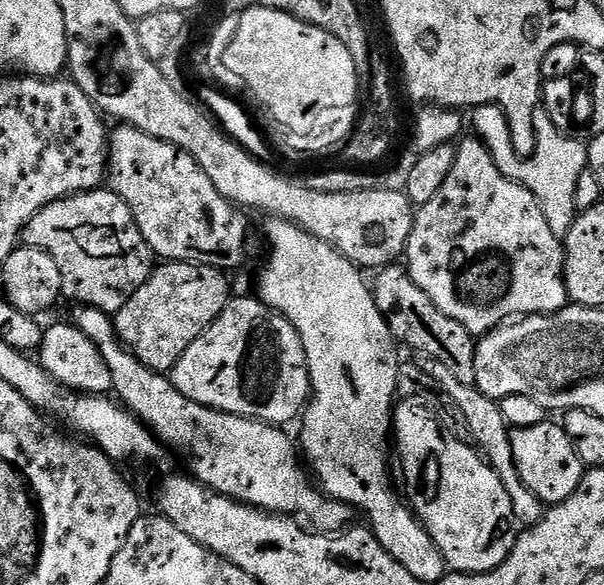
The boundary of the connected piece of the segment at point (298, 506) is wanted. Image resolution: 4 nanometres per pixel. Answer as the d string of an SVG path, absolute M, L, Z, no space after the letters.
M81 305L76 308L77 312L71 316L71 322L103 353L103 361L111 369L113 378L113 391L116 398L128 410L132 411L166 448L178 451L185 458L188 474L200 483L207 484L211 489L218 491L220 495L230 495L240 503L248 503L251 507L258 507L264 511L274 511L277 515L301 517L305 514L310 519L318 532L340 533L354 522L354 508L348 503L341 503L328 498L320 486L311 478L310 472L303 466L302 456L296 442L289 440L288 430L271 423L261 423L258 419L244 419L241 415L232 415L226 411L216 411L210 407L199 405L195 400L183 397L179 389L175 389L172 378L166 377L160 371L152 371L144 367L142 363L130 353L128 347L121 342L117 335L117 329L110 312L102 311L100 307Z

